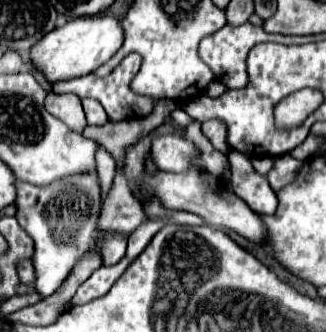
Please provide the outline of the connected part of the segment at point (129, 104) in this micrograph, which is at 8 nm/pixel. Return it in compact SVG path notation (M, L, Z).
M129 54L107 78L97 78L95 74L89 76L81 76L73 78L73 80L61 80L53 84L53 92L55 94L65 94L65 92L73 92L79 98L95 98L101 102L101 106L105 108L109 120L131 120L131 118L141 118L153 112L155 108L155 98L151 96L143 96L143 94L133 94L133 90L129 90L129 82L133 82L133 78L137 76L137 70L141 66L141 56L139 54Z

